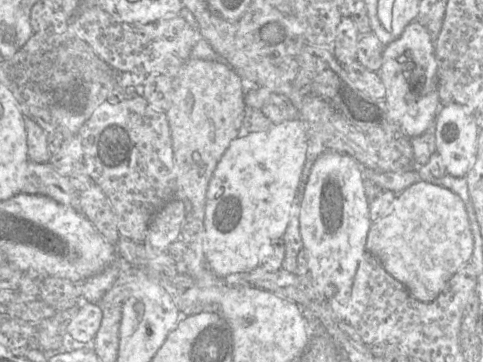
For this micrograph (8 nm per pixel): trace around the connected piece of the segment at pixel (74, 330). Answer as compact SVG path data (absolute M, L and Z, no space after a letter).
M82 301L79 312L66 324L68 335L83 344L92 344L103 317L100 303Z

